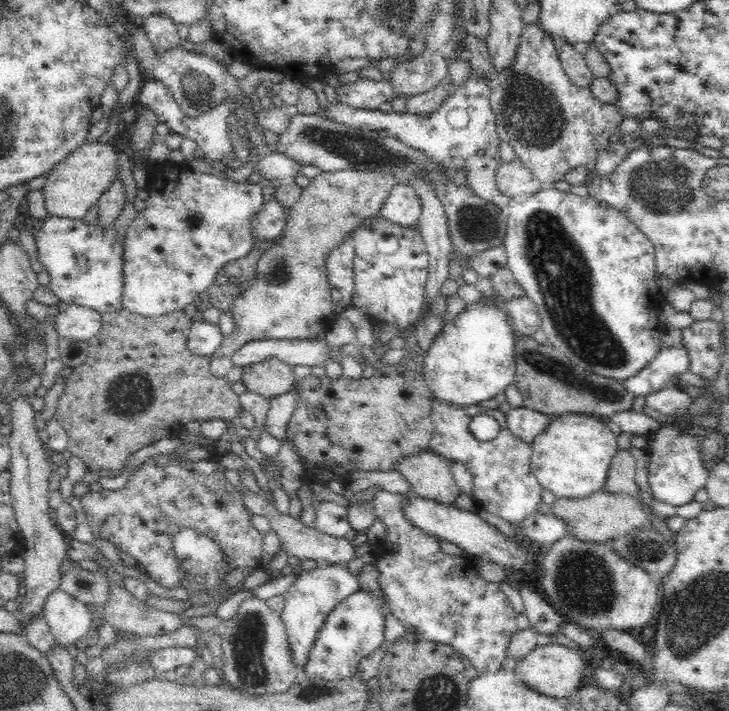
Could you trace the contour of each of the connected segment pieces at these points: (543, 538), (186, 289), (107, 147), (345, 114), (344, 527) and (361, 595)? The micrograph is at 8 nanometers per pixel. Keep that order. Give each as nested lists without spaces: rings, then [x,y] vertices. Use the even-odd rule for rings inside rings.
[[[539,511],[526,516],[518,528],[518,538],[550,546],[553,542],[567,535],[568,525],[558,515],[542,514]]]
[[[169,160],[150,167],[146,190],[149,194],[145,200],[146,208],[128,226],[123,243],[121,308],[156,317],[183,310],[192,304],[200,292],[207,292],[207,288],[212,286],[216,273],[224,264],[244,258],[252,250],[255,245],[252,216],[260,212],[264,196],[257,183],[239,183],[228,177],[194,172],[186,164],[176,165]]]
[[[85,143],[78,146],[63,162],[50,169],[41,188],[47,214],[82,221],[86,212],[96,205],[118,172],[117,152],[112,143]]]
[[[473,74],[468,76],[468,81],[461,86],[455,87],[455,92],[448,96],[444,100],[444,104],[440,104],[432,114],[428,116],[415,116],[410,112],[382,112],[382,110],[365,110],[353,108],[352,106],[344,105],[342,102],[338,104],[330,104],[328,110],[323,113],[317,113],[318,116],[332,122],[338,122],[339,124],[350,126],[351,128],[358,128],[368,131],[381,131],[385,130],[390,133],[390,137],[400,140],[403,144],[410,146],[416,150],[424,152],[435,164],[442,166],[447,172],[447,175],[453,175],[457,171],[465,170],[468,172],[468,176],[464,184],[468,185],[476,195],[484,199],[484,201],[490,201],[507,216],[509,213],[509,200],[510,197],[502,194],[498,190],[496,184],[496,172],[498,172],[498,166],[502,166],[502,159],[499,154],[499,142],[500,138],[497,134],[495,115],[490,105],[490,86],[488,85],[490,80],[488,78],[478,78]],[[452,110],[464,110],[468,115],[468,124],[465,128],[454,128],[452,122],[448,122],[448,114]]]
[[[319,502],[316,506],[315,528],[335,537],[344,537],[350,530],[346,505],[336,502]]]
[[[358,590],[346,600],[342,600],[328,614],[320,628],[301,671],[301,679],[321,678],[325,682],[332,682],[355,676],[362,658],[385,644],[384,620],[388,613],[385,598],[366,590]]]

